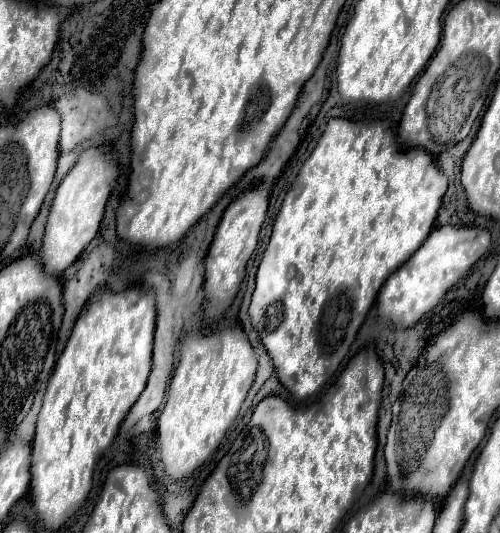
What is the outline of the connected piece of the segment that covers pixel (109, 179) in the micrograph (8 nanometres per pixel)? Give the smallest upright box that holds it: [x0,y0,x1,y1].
[41,145,119,275]

